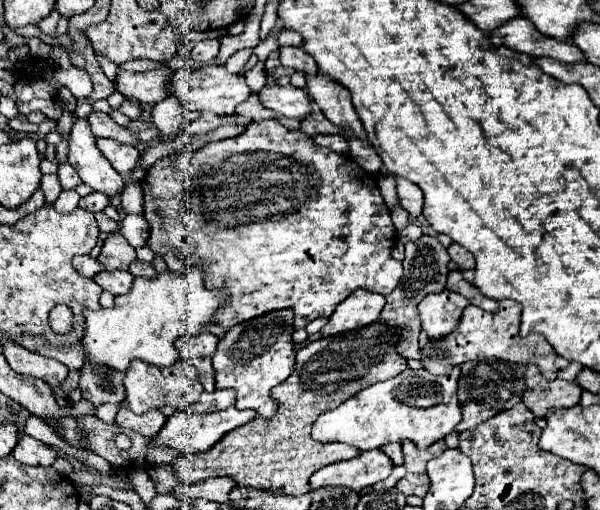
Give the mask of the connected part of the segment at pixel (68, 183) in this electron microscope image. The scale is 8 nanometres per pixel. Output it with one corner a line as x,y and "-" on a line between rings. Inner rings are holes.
65,163
65,165
61,165
61,167
59,167
57,177
59,177
61,187
63,187
65,191
75,189
77,185
81,185
81,177
75,173
75,169
71,169
71,165
69,165
69,163

